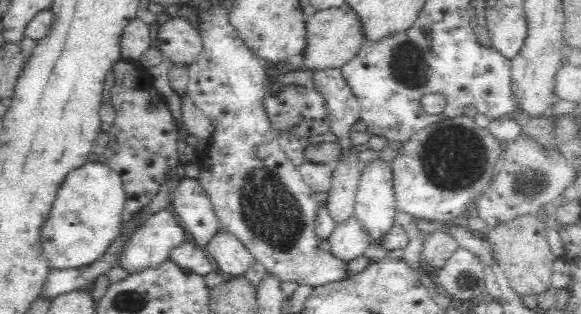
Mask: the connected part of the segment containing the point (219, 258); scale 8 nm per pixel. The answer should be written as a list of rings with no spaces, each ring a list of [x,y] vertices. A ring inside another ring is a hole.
[[[224,230],[216,232],[203,249],[221,274],[238,277],[256,262],[242,242]]]

